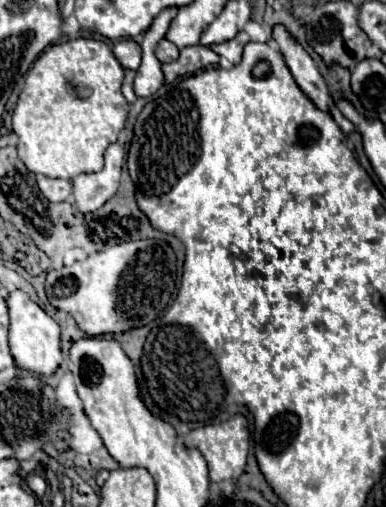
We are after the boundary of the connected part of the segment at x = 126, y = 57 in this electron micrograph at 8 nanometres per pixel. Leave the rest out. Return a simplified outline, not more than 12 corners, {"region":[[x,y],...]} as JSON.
{"region":[[120,40],[114,56],[124,68],[138,70],[142,50],[134,40]]}

